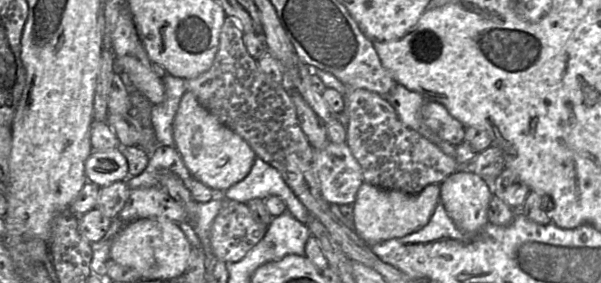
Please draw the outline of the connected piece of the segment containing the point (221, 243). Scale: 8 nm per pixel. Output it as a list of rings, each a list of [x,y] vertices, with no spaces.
[[[226,201],[211,225],[214,256],[226,263],[242,260],[264,237],[267,228],[253,218],[247,203]]]

